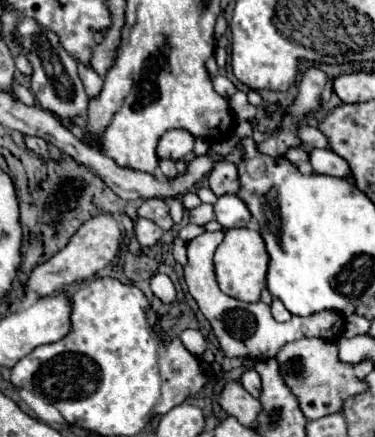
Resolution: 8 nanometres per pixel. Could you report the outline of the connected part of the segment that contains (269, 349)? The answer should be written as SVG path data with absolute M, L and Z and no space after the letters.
M214 231L214 233L204 233L198 235L196 239L188 241L188 263L184 265L184 277L186 277L186 285L188 285L188 293L196 299L202 315L210 321L214 335L220 341L220 347L224 351L226 357L240 357L240 359L252 359L252 361L262 361L268 357L274 357L276 351L288 343L288 341L296 341L300 337L306 337L304 327L302 327L302 319L300 317L292 317L286 323L278 323L272 313L270 307L262 301L258 303L244 303L238 301L226 293L220 291L216 279L214 279L214 265L212 265L212 255L216 251L216 245L222 243L224 239L224 231Z

